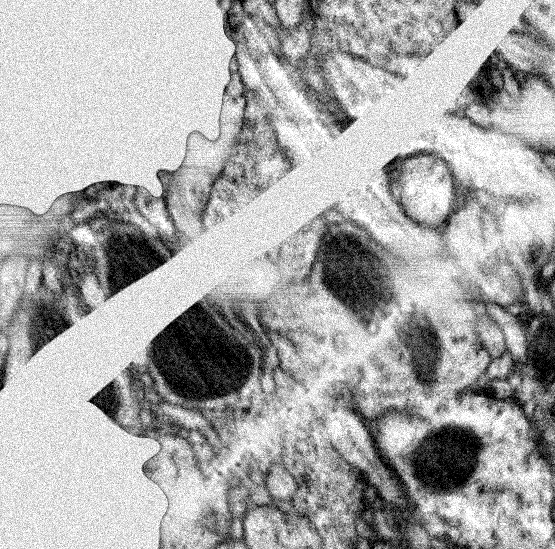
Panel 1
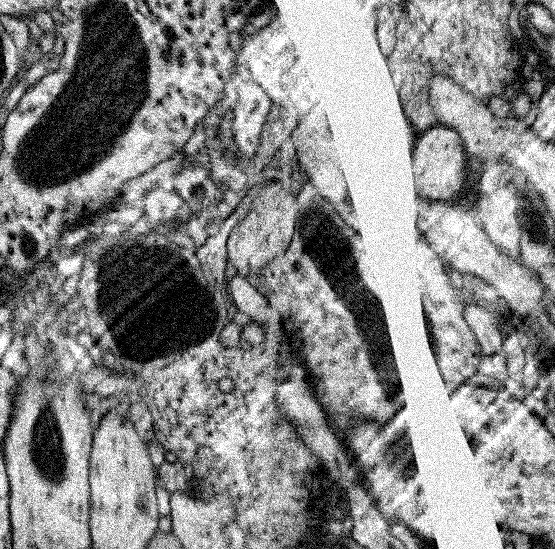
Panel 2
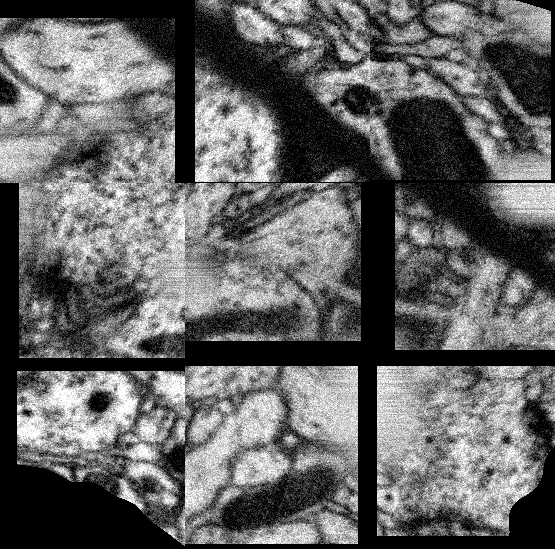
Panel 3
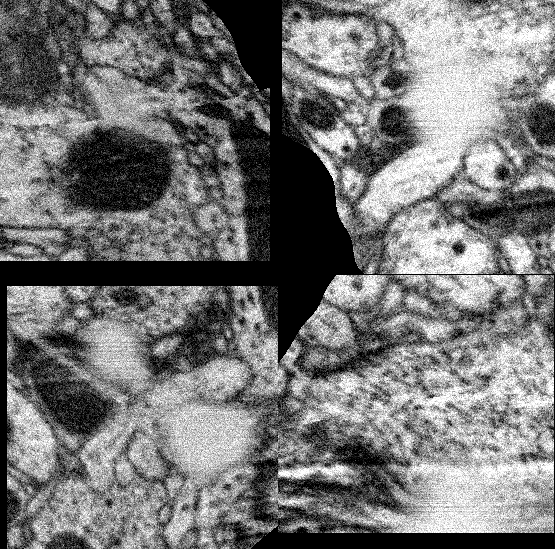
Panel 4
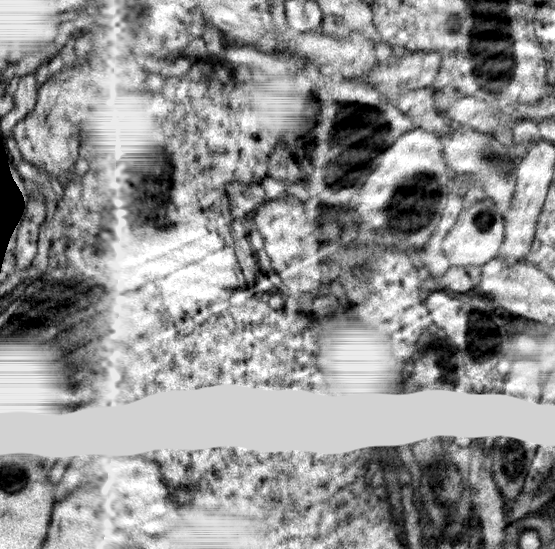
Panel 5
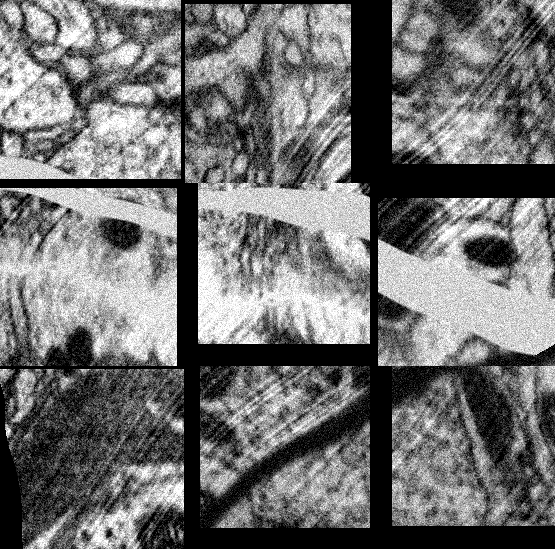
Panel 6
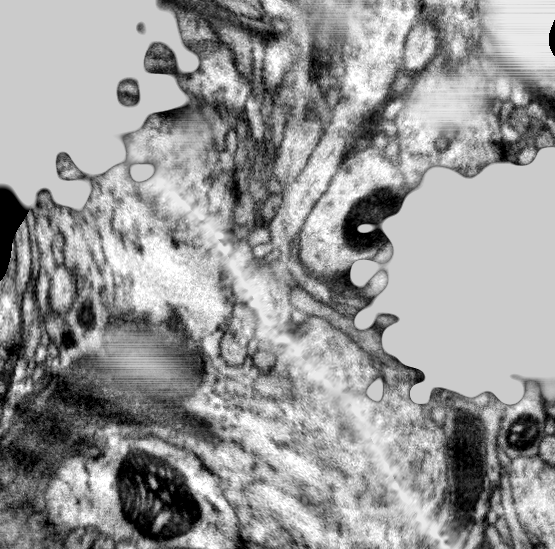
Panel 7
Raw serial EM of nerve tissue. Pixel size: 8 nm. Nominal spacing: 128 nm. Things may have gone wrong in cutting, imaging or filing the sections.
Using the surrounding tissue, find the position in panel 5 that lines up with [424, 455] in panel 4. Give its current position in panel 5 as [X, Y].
[296, 476]

